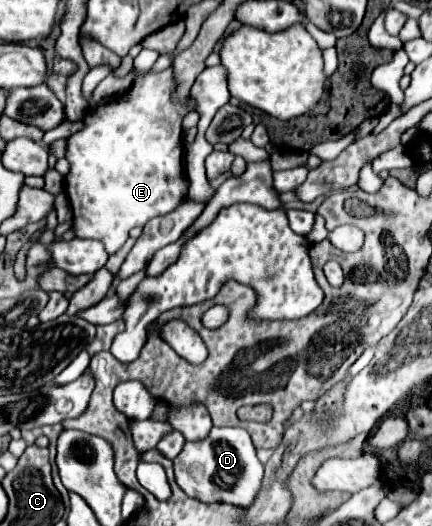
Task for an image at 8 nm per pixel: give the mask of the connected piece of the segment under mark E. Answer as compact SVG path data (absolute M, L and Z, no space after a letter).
M166 68L162 72L148 72L140 78L136 78L132 82L132 88L128 88L122 96L118 96L116 100L110 100L110 102L102 102L94 108L88 108L86 110L86 116L82 118L84 122L84 128L78 130L76 134L72 134L68 140L66 140L66 160L70 162L70 172L66 176L66 194L70 198L70 206L72 206L72 212L74 212L74 218L72 218L72 232L74 236L78 238L96 238L100 240L104 246L106 246L106 252L108 254L114 254L126 240L128 240L128 232L134 228L134 226L144 226L148 220L156 218L156 216L164 216L168 212L172 212L174 208L178 208L178 204L186 198L188 194L188 180L186 180L186 168L184 168L184 146L182 146L182 120L188 112L194 112L196 110L196 100L192 94L188 94L186 98L178 100L174 98L174 92L178 88L178 80L176 80L176 74L172 68Z

